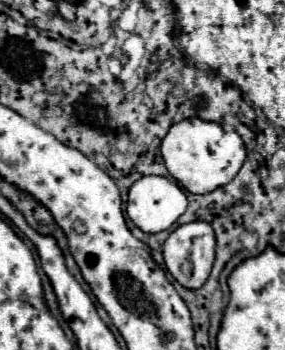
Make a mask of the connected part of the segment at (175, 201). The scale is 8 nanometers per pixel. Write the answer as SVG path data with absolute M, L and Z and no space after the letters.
M142 176L130 188L126 212L128 212L130 220L142 232L156 234L156 232L162 232L162 230L170 228L186 212L186 206L188 206L186 194L184 194L184 190L176 182L172 182L170 178L164 178L164 176Z

